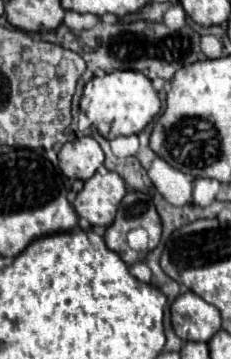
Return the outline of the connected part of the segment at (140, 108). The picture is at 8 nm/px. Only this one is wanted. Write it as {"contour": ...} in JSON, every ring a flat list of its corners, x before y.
{"contour":[[116,70,102,78,94,76,86,82,80,98,80,110,106,140,114,140,116,136,140,134,160,112,160,100,152,88,152,82,144,74,138,74,136,70]]}

